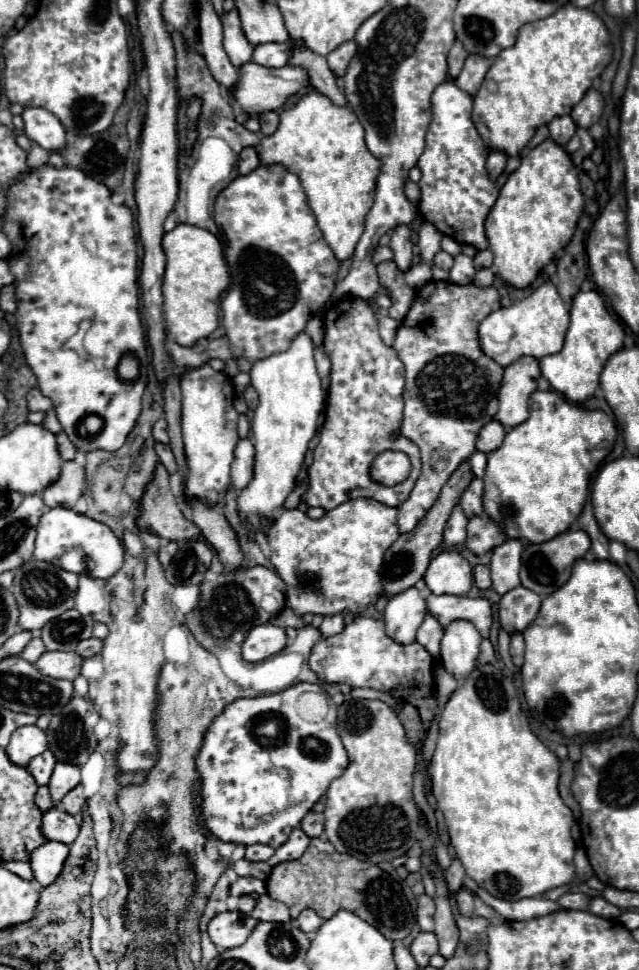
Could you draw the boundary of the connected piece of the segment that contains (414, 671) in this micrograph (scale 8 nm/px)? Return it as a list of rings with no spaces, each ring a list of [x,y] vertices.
[[[357,617],[353,623],[345,625],[341,635],[321,639],[313,647],[309,667],[323,683],[345,683],[353,689],[369,687],[391,695],[397,701],[395,713],[405,727],[407,741],[421,751],[421,743],[429,735],[429,727],[439,705],[435,691],[437,685],[433,679],[433,657],[423,645],[417,641],[401,645],[387,635],[383,619]]]

